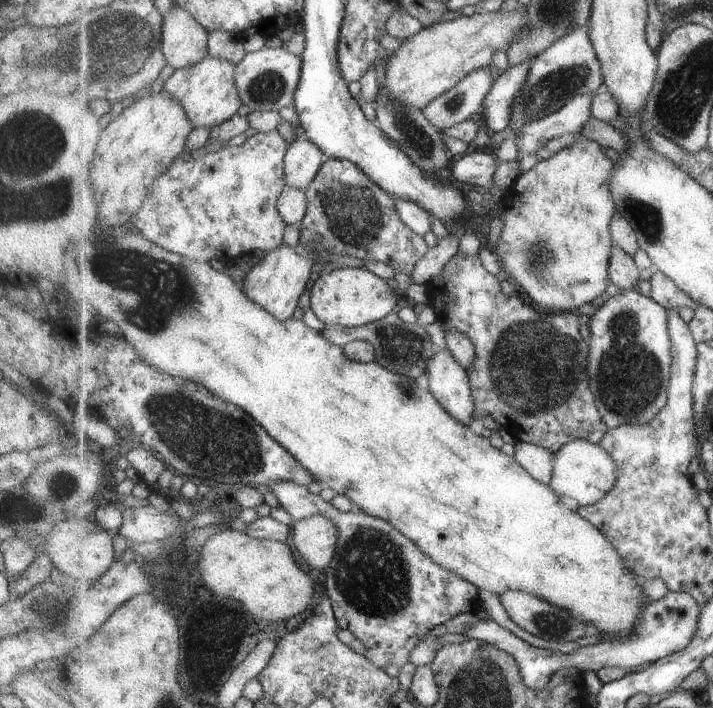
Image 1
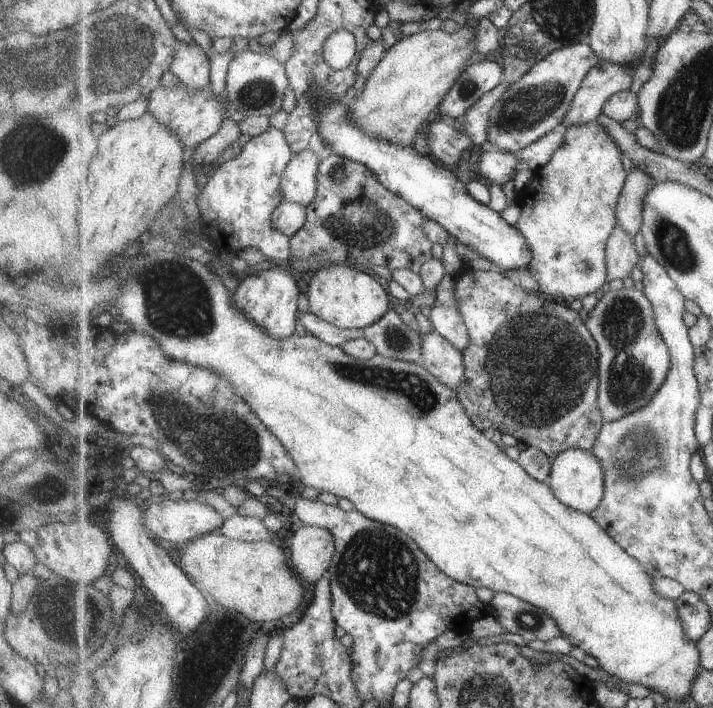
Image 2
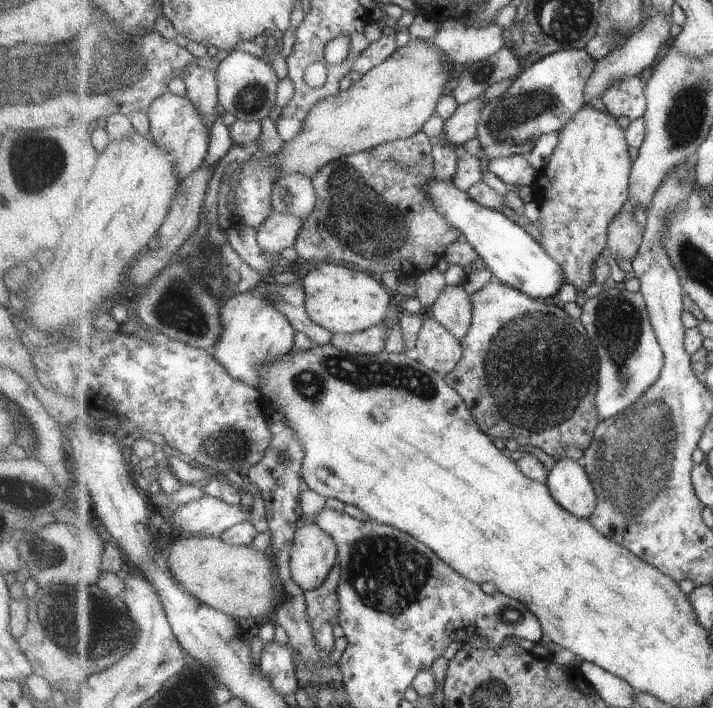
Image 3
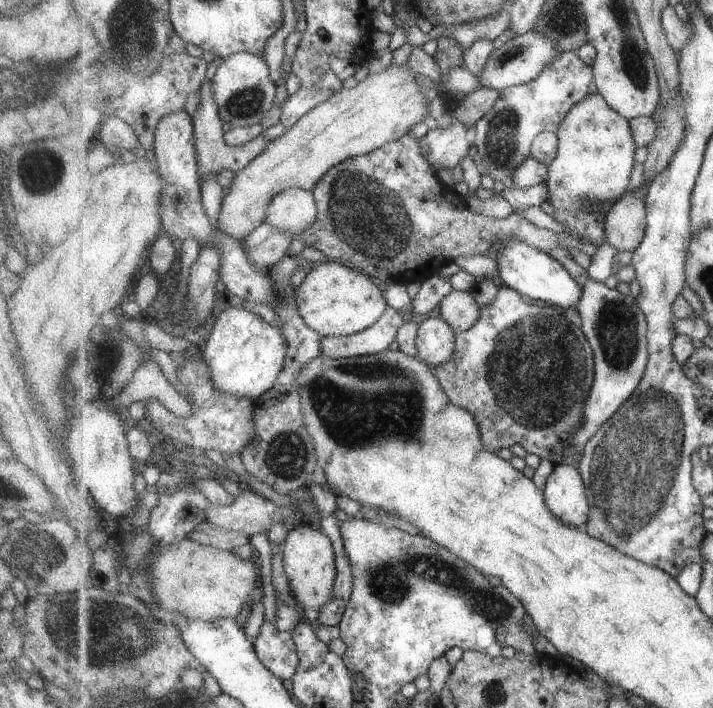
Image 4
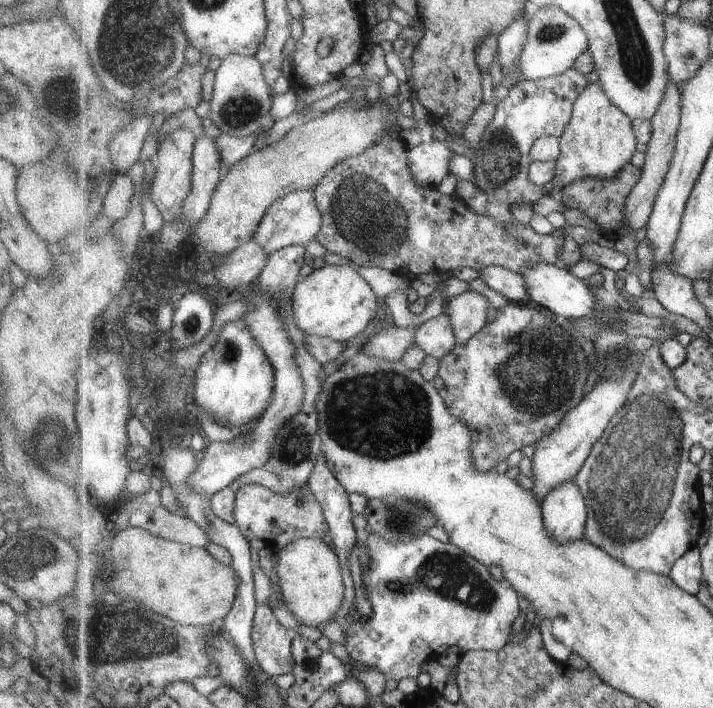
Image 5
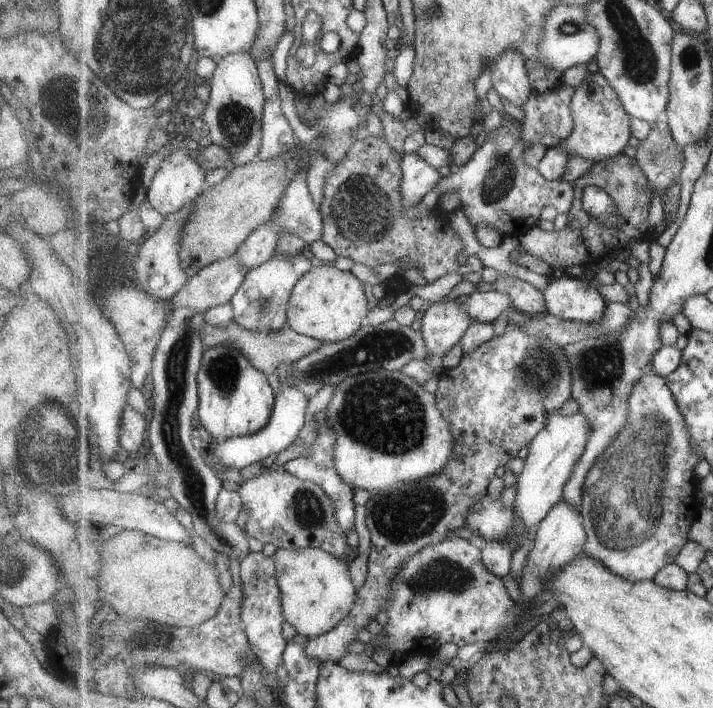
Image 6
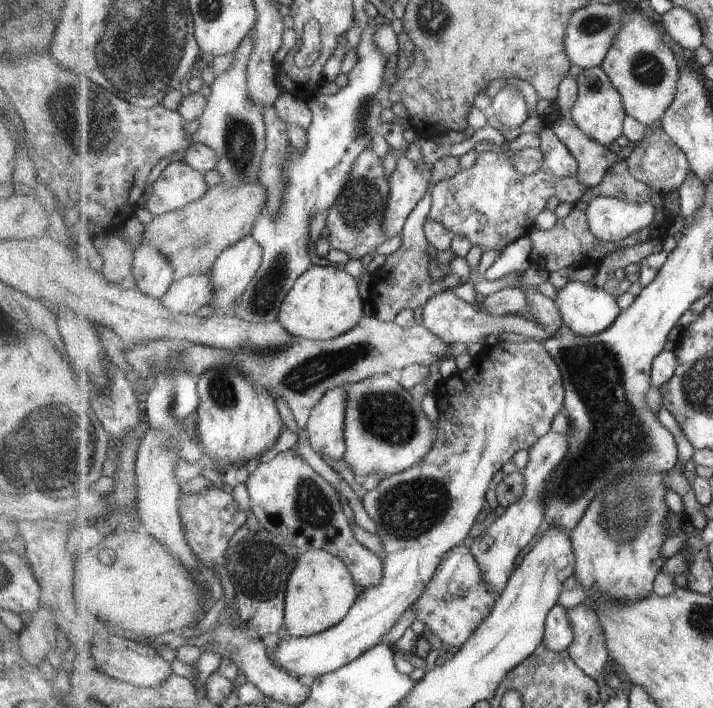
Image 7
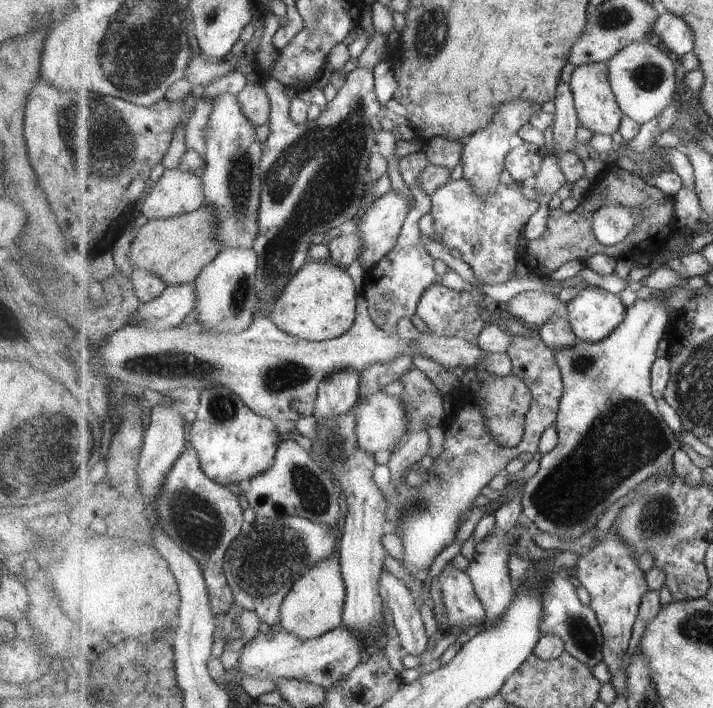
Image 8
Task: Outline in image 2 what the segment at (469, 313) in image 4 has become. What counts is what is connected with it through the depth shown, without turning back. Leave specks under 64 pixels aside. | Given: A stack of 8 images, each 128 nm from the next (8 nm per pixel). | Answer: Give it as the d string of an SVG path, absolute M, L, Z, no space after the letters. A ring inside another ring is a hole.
M453 275L443 278L437 287L437 302L426 312L426 316L441 336L464 352L470 344L470 332L463 314L459 312L455 280L457 277Z

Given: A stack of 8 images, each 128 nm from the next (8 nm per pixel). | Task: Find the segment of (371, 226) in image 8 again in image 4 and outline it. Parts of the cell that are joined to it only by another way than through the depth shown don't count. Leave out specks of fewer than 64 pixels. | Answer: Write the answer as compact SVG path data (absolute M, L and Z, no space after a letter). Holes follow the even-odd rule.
M453 120L448 128L431 129L421 139L421 148L429 160L435 176L441 168L452 168L465 164L467 152L471 150L472 132L459 120Z

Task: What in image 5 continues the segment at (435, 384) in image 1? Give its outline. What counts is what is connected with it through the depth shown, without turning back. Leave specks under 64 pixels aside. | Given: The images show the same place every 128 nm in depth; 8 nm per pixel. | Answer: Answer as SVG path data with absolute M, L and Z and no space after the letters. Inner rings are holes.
M445 313L417 328L416 344L425 354L437 357L438 360L454 351L454 328Z

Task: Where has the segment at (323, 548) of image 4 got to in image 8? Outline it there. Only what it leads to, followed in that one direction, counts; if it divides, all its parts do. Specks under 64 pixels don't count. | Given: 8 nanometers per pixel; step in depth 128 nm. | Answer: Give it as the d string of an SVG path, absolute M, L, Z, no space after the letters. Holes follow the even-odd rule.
M337 550L335 554L321 560L297 579L286 599L283 600L280 625L285 632L301 640L313 640L339 628L343 624L346 590L347 585L341 572L341 551Z

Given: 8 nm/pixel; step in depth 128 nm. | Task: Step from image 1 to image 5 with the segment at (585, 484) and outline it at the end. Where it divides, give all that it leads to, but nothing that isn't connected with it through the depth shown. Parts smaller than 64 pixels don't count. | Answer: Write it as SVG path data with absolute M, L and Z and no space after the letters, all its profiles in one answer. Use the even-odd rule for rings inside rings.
M576 478L553 487L542 501L546 530L563 541L584 539L588 512L587 500Z

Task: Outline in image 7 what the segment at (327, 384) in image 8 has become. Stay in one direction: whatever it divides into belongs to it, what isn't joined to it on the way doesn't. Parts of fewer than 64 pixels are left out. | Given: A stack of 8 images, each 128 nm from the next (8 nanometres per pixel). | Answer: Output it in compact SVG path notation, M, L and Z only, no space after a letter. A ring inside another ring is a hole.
M345 387L327 392L314 409L306 427L313 450L337 462L344 459L346 454L344 427L347 398L348 390Z

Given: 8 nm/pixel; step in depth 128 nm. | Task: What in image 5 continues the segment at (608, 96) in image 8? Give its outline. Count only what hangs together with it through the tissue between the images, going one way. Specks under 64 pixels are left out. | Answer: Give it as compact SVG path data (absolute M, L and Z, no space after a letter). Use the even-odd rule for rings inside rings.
M599 80L590 84L579 96L570 124L560 140L561 157L556 161L556 176L551 183L556 195L582 179L615 179L637 154L638 136L634 130L634 121L611 103Z

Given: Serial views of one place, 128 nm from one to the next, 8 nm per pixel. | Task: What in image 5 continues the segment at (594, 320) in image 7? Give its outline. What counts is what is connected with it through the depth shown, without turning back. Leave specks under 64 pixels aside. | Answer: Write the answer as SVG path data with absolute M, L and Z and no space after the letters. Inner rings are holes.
M532 261L521 276L524 278L530 300L534 304L555 312L555 315L577 321L579 318L589 317L593 313L594 299L587 280L573 276L569 270L560 264Z

